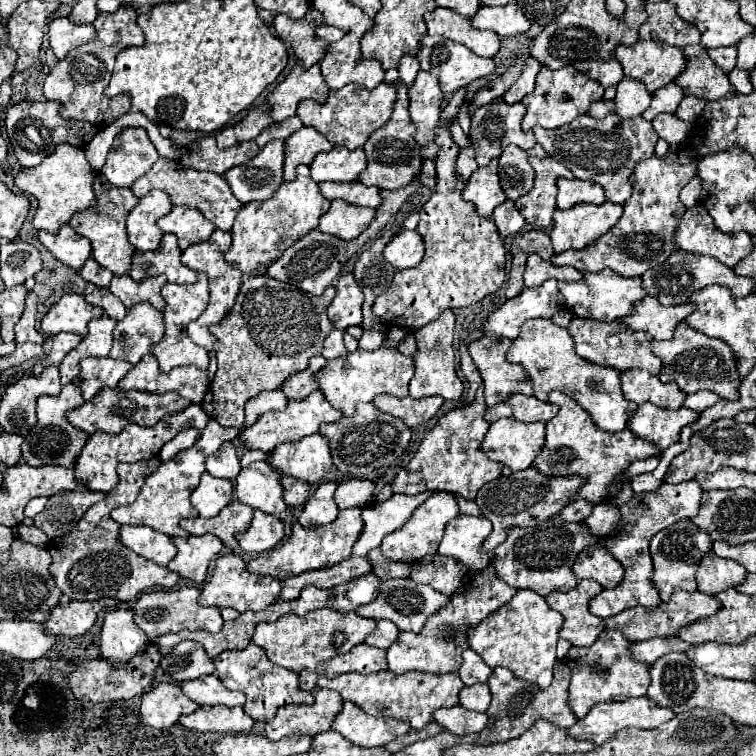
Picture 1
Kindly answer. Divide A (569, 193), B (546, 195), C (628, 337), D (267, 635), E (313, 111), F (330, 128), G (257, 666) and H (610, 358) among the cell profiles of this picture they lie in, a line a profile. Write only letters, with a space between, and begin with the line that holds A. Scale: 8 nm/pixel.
A
B
C H
D
E F
G

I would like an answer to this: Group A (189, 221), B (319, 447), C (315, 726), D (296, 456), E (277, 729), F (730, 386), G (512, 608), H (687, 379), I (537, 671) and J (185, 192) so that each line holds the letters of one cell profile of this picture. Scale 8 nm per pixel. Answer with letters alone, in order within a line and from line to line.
A
B D
C E
F H
G I
J

